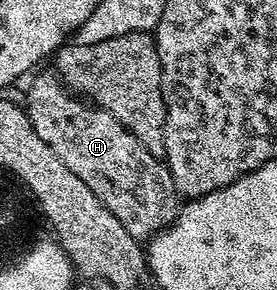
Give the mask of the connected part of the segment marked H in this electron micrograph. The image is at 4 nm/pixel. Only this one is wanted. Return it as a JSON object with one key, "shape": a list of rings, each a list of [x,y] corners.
{"shape":[[[54,74],[38,75],[34,76],[36,79],[27,91],[25,102],[26,113],[37,137],[41,137],[41,141],[45,141],[45,145],[49,145],[49,149],[53,149],[53,153],[57,153],[57,157],[61,157],[61,161],[65,161],[65,165],[69,165],[69,169],[73,169],[73,173],[77,173],[77,177],[89,185],[89,189],[93,189],[97,201],[101,201],[101,205],[105,205],[105,209],[109,209],[109,213],[113,213],[113,217],[117,217],[117,221],[129,229],[134,239],[147,241],[170,227],[177,211],[174,206],[171,208],[175,186],[166,162],[160,156],[149,153],[149,149],[145,149],[145,145],[141,145],[141,141],[129,134],[107,111],[100,111],[90,102],[69,93]]]}

